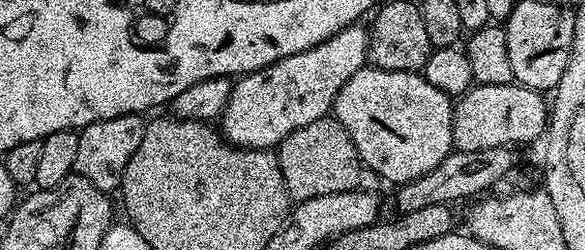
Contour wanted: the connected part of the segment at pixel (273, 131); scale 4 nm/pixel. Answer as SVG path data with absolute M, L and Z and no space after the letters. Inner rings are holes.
M364 24L348 25L331 35L323 43L311 47L307 51L299 51L295 55L287 55L267 67L242 76L234 84L231 99L227 99L227 107L219 118L219 132L231 145L240 149L268 149L280 145L291 131L299 131L299 127L307 127L307 123L315 123L315 119L330 116L339 91L343 91L343 83L355 75L355 71L366 68L369 56L369 29Z

